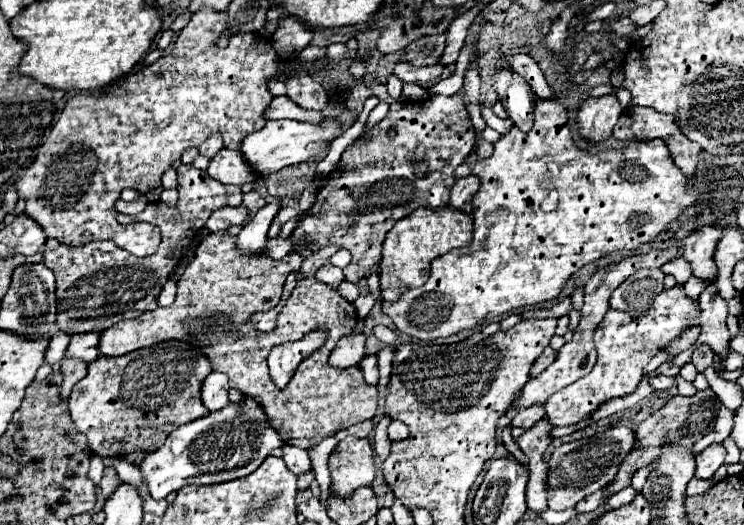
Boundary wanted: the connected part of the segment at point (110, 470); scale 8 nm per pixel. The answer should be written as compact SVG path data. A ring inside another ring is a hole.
M110 464L110 466L106 466L104 468L104 476L102 476L102 480L100 480L100 490L102 490L102 494L108 498L116 488L118 488L118 484L120 484L120 478L118 478L118 474L116 474L116 468Z

